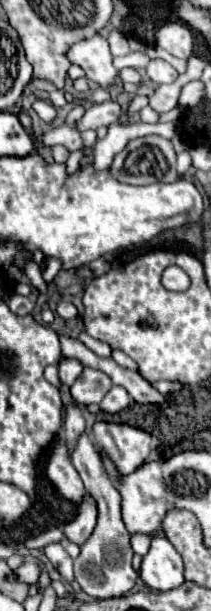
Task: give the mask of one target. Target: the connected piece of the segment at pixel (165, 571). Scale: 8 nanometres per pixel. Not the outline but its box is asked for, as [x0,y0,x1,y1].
[140,536,184,592]

